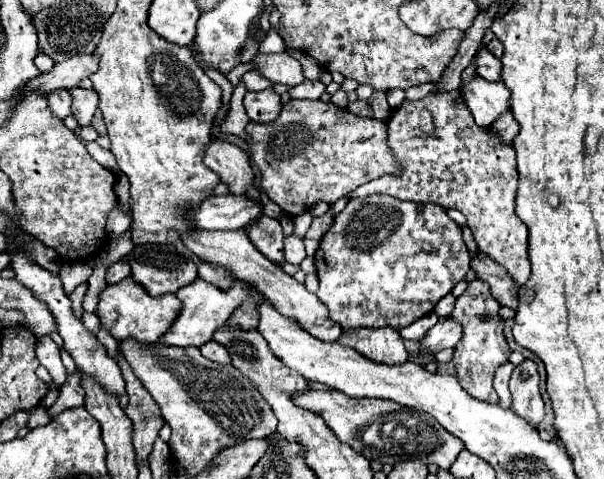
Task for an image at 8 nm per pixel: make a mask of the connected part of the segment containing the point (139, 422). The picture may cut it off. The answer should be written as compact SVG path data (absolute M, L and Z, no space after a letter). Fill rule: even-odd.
M121 351L117 353L117 363L119 363L123 377L125 377L125 383L127 383L127 395L129 395L127 417L133 421L133 427L135 427L133 445L135 445L137 463L139 463L141 459L149 459L153 441L157 439L157 433L165 425L165 421L161 417L159 405L147 393L143 383L135 377L135 373L131 371L131 367Z

